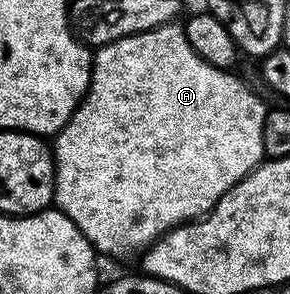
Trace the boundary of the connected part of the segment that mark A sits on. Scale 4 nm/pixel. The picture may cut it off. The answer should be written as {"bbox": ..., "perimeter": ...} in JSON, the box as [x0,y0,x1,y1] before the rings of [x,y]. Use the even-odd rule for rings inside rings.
{"bbox":[51,24,267,258],"perimeter":[[[181,24],[160,26],[154,30],[120,38],[111,44],[100,47],[93,54],[93,74],[89,77],[89,90],[85,93],[81,105],[78,106],[72,118],[55,136],[51,149],[53,151],[53,171],[55,172],[53,202],[56,209],[62,210],[69,217],[71,224],[75,224],[75,228],[79,228],[81,235],[93,245],[94,251],[98,255],[110,254],[113,258],[121,258],[124,254],[135,253],[134,255],[136,255],[138,252],[148,250],[168,230],[174,230],[177,226],[183,226],[187,222],[200,219],[208,214],[214,204],[235,183],[243,181],[252,170],[261,165],[265,158],[263,128],[265,127],[267,106],[264,106],[235,75],[236,73],[220,70],[207,64],[207,60],[203,60],[197,55],[195,48],[191,48],[191,44],[187,40],[184,25]]]}

